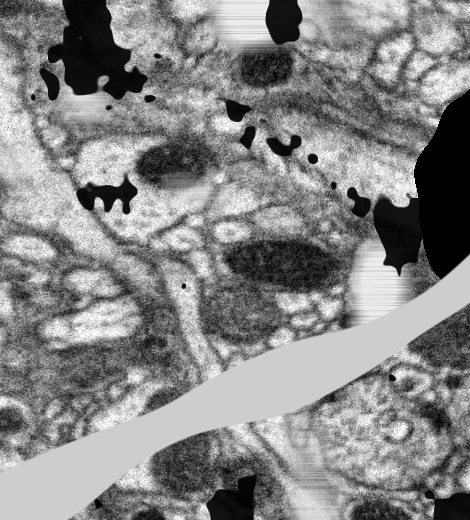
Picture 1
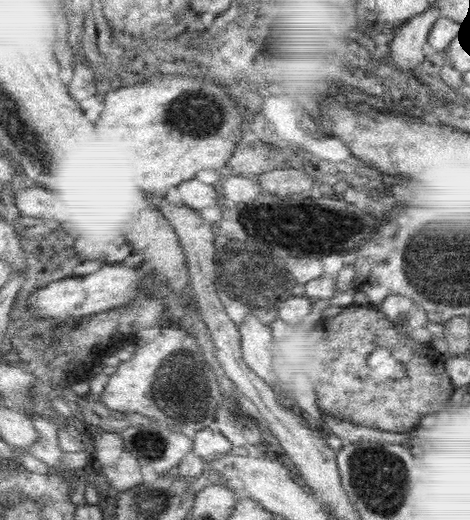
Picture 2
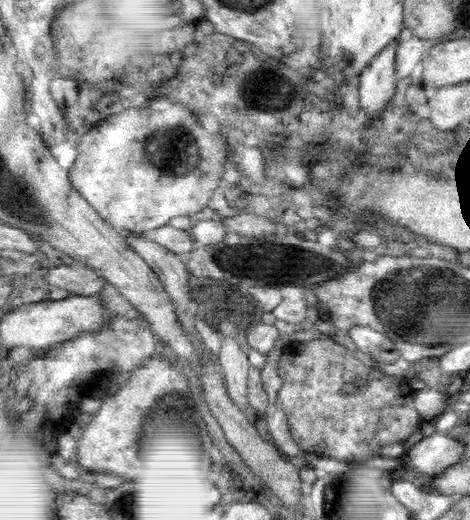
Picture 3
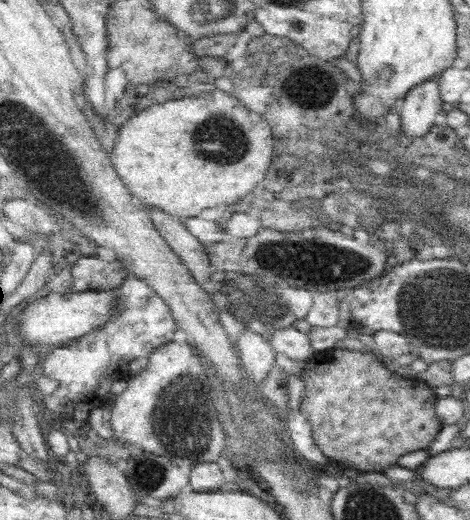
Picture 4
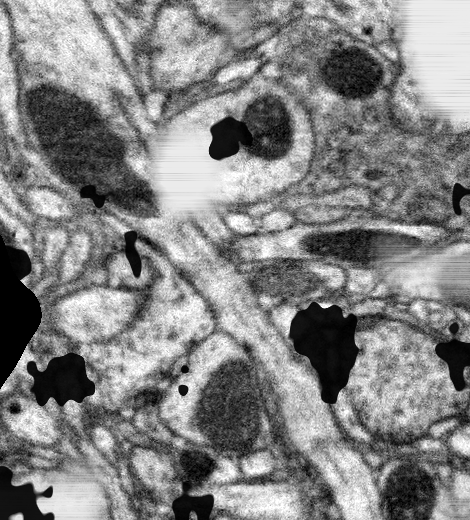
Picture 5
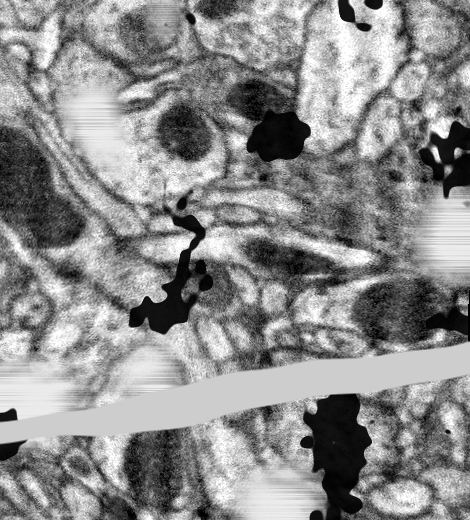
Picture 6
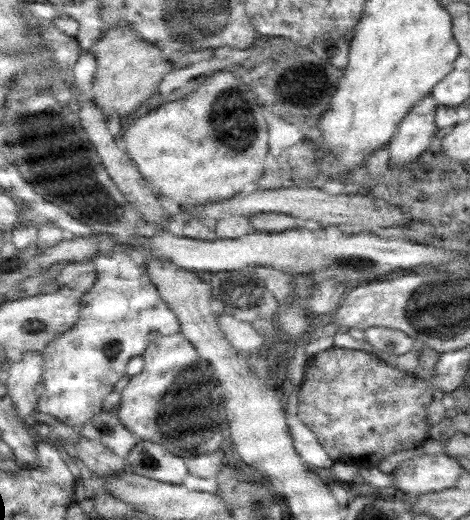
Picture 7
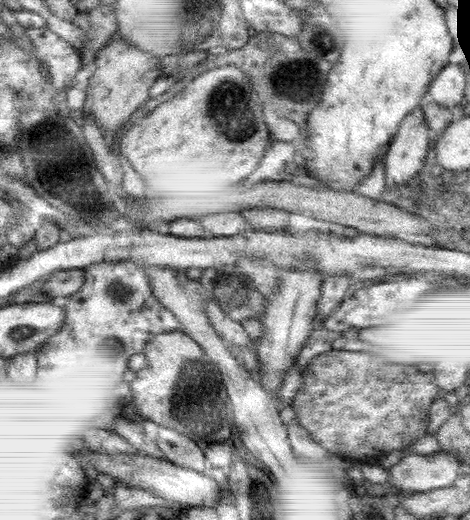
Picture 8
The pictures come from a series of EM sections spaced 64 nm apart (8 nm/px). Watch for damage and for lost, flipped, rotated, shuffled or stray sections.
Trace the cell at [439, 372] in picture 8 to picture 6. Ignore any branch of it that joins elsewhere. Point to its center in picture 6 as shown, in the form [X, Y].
[421, 396]

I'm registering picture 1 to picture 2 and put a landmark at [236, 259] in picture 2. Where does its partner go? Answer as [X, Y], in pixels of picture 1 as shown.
[223, 294]

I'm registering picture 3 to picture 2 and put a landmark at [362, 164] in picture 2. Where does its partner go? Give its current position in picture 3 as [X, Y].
[327, 211]

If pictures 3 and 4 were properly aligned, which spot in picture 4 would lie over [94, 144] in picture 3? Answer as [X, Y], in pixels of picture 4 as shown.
[137, 129]

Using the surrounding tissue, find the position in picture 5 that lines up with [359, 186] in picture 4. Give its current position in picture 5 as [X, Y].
[406, 176]

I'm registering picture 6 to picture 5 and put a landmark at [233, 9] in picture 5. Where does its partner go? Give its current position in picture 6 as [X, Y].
[137, 35]

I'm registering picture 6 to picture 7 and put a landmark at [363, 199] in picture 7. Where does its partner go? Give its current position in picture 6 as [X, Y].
[326, 202]

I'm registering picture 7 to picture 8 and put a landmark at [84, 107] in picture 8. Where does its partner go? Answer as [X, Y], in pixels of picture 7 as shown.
[86, 102]

